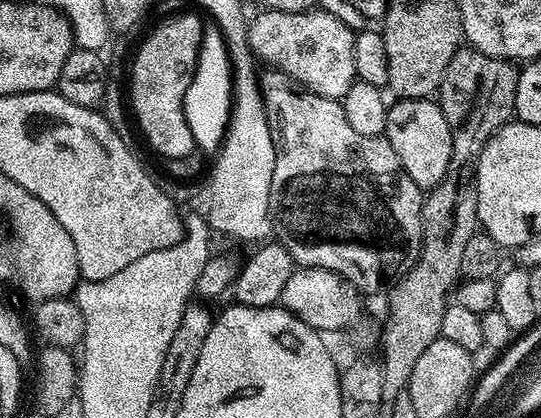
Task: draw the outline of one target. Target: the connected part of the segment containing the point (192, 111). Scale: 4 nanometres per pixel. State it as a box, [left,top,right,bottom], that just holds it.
[185,24,233,152]

